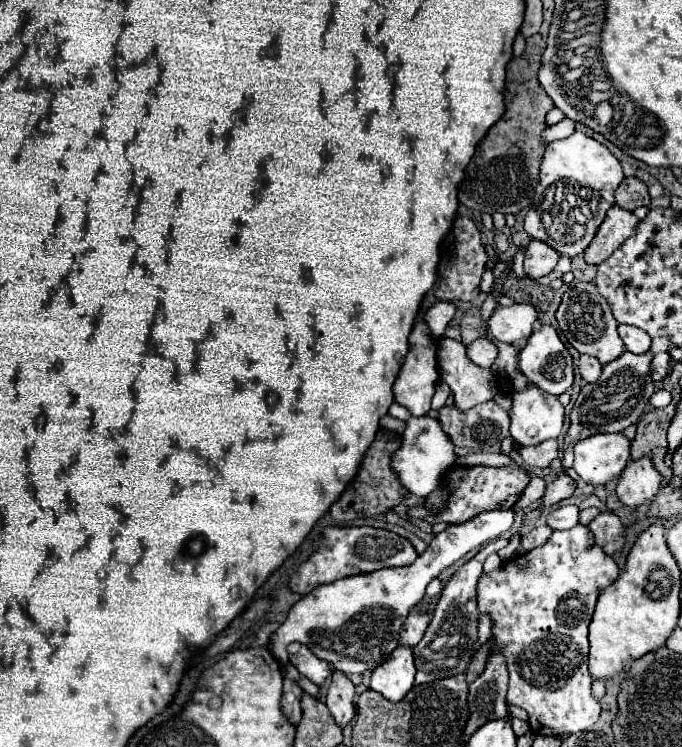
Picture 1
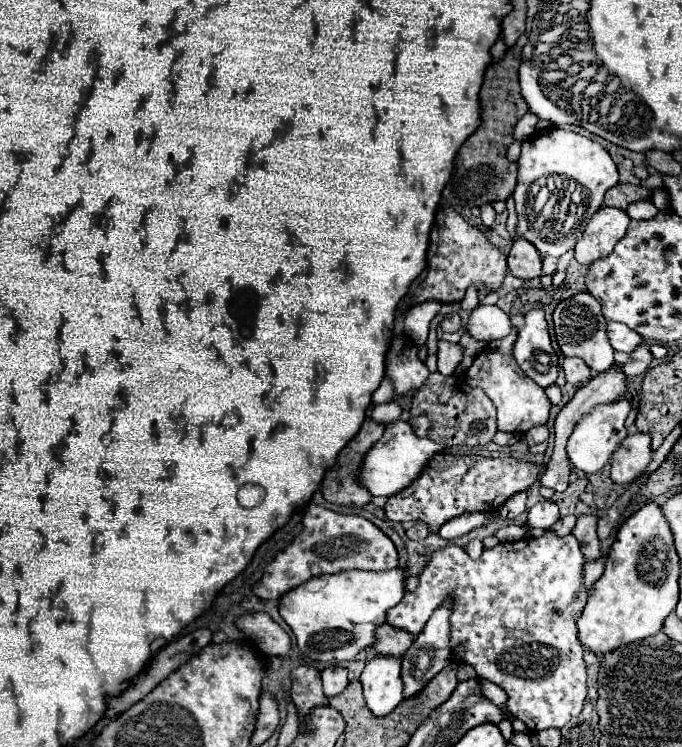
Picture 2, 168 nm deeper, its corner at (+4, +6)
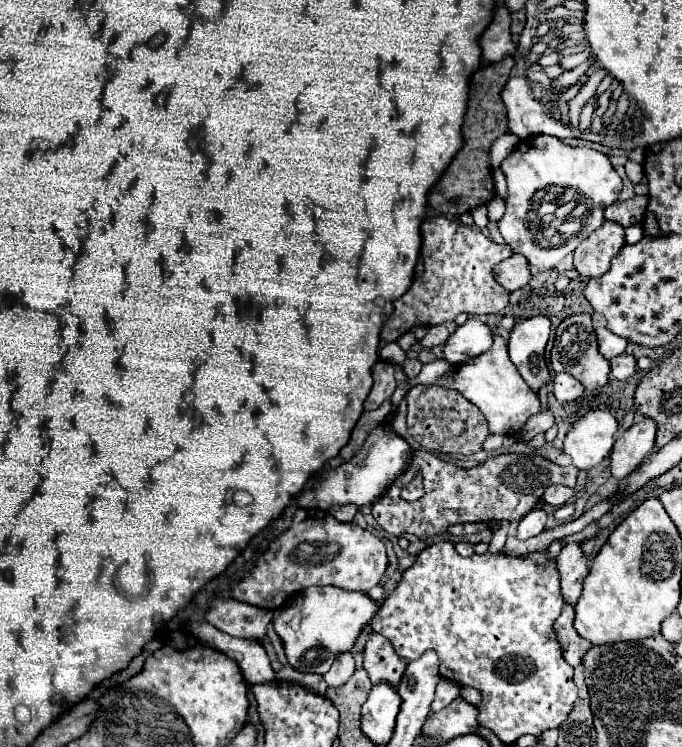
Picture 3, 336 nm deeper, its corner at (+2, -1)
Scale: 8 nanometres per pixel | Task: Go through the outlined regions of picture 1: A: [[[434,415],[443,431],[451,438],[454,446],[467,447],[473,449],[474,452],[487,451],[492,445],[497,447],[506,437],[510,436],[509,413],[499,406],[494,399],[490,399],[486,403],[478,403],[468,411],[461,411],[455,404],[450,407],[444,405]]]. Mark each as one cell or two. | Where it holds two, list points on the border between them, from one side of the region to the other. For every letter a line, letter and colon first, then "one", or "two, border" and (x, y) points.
A: one

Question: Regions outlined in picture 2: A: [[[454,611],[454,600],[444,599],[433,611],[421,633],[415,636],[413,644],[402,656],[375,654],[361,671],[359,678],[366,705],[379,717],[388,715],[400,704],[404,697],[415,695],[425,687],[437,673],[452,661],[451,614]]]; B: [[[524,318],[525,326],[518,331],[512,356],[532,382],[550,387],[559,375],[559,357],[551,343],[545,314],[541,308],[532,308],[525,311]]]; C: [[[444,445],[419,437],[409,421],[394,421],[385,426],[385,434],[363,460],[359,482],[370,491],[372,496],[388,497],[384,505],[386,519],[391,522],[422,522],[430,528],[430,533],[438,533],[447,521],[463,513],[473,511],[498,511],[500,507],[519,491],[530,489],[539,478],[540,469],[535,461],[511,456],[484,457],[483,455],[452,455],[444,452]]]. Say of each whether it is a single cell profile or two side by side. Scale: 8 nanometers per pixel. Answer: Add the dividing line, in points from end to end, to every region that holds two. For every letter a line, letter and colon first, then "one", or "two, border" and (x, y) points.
A: two, border (402, 656), (400, 678), (405, 696)
B: one
C: two, border (443, 452), (437, 452), (428, 461), (422, 473), (409, 486), (388, 497)

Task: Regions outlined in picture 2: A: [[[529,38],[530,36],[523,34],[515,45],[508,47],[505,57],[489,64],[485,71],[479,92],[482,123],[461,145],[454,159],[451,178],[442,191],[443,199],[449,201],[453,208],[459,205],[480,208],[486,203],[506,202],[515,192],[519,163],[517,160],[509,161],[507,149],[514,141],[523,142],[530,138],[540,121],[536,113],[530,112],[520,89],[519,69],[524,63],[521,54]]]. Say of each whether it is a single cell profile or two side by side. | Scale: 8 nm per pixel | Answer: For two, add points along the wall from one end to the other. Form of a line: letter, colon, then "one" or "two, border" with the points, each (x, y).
A: two, border (529, 112), (514, 127), (512, 134), (516, 140)

